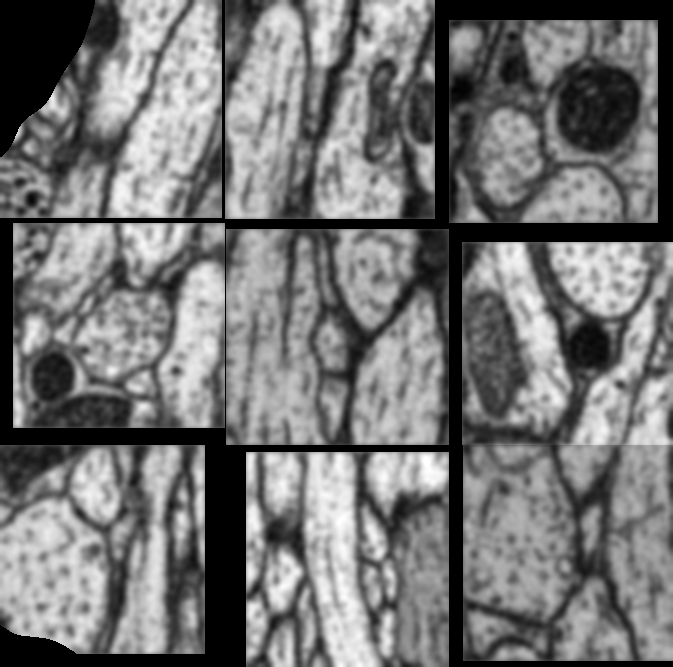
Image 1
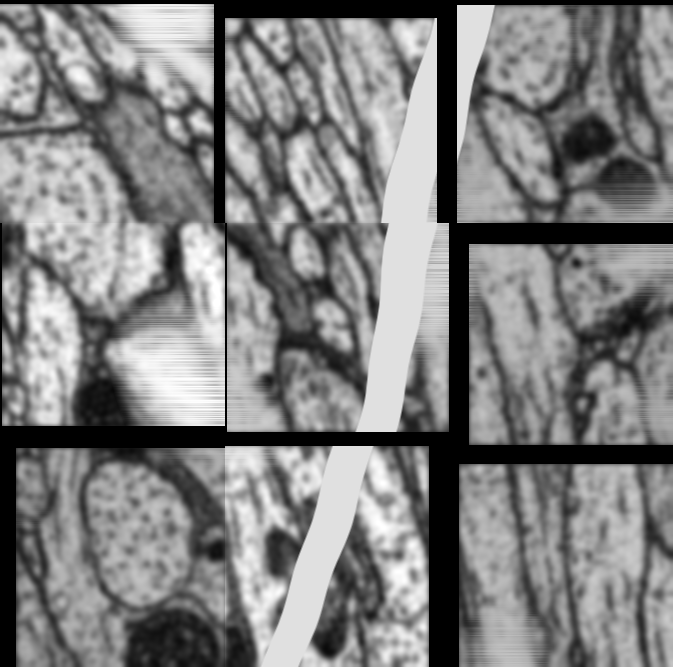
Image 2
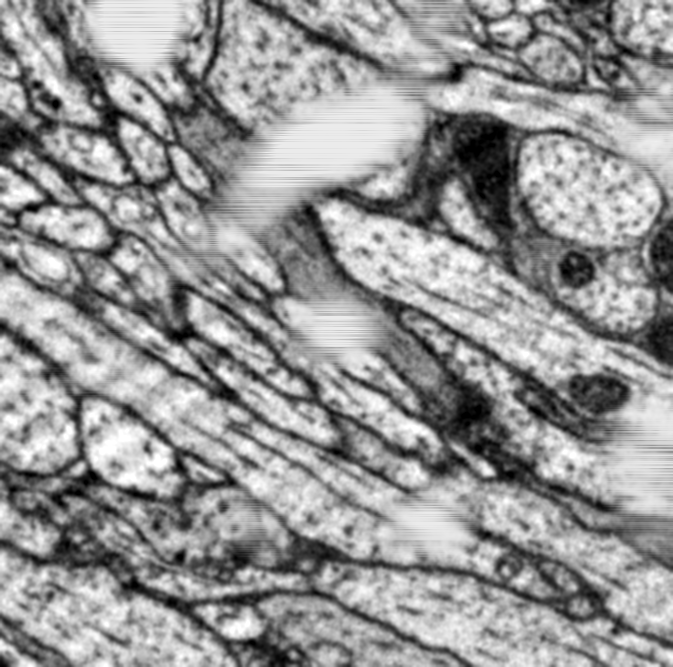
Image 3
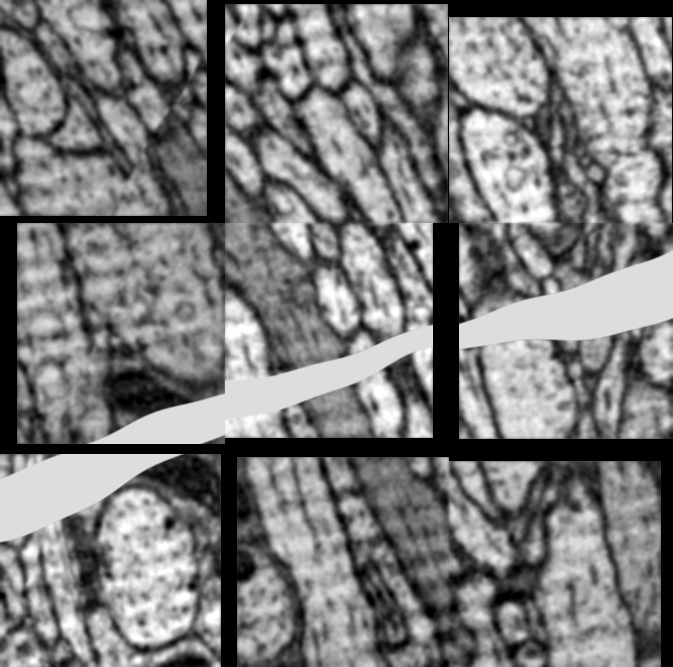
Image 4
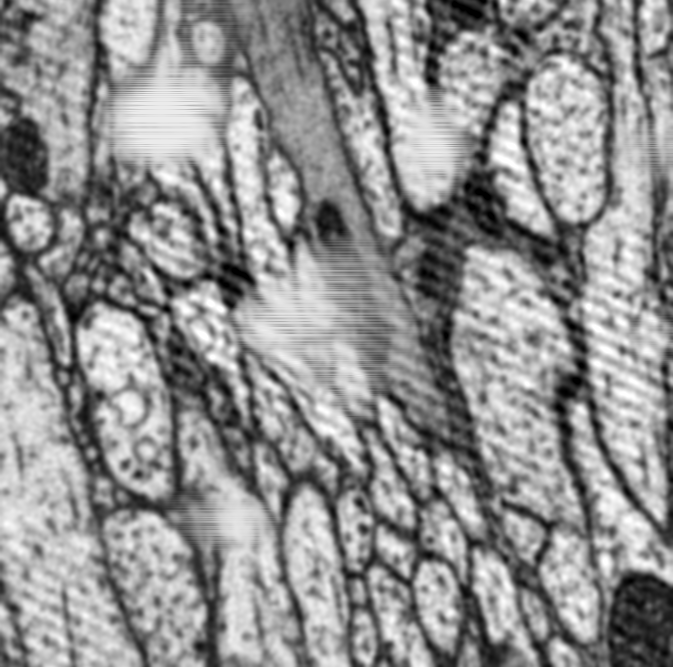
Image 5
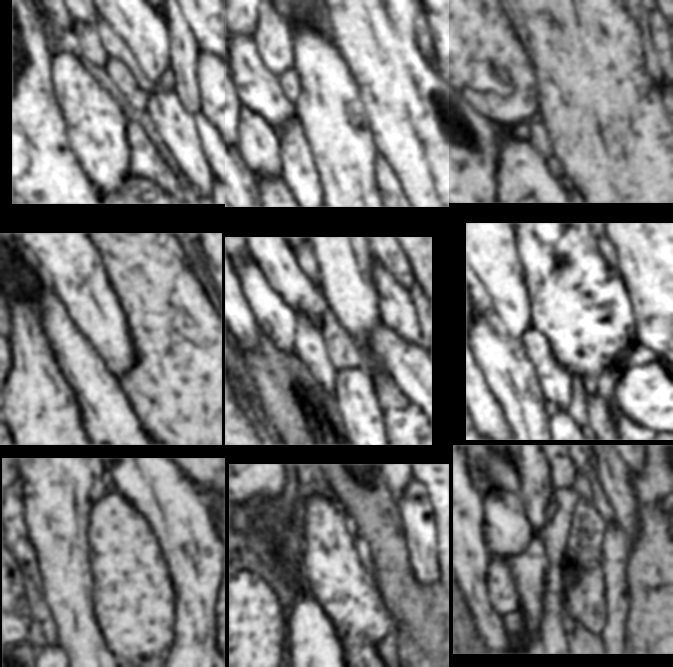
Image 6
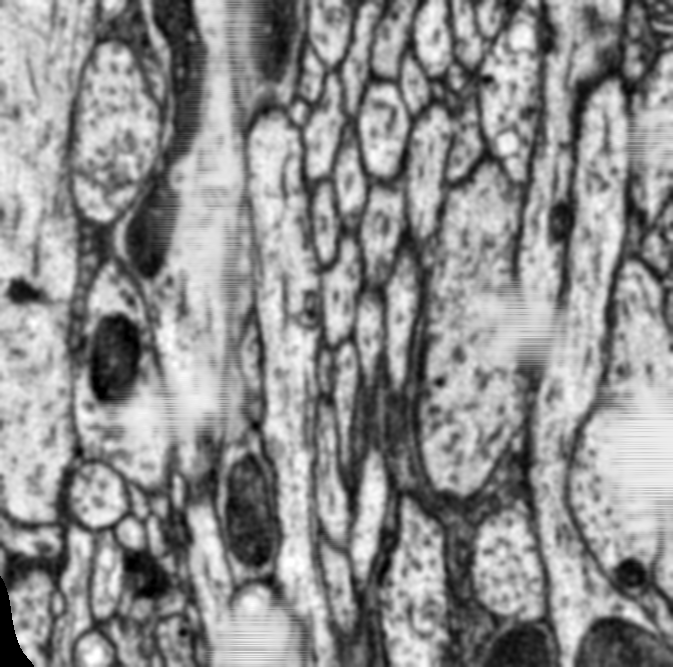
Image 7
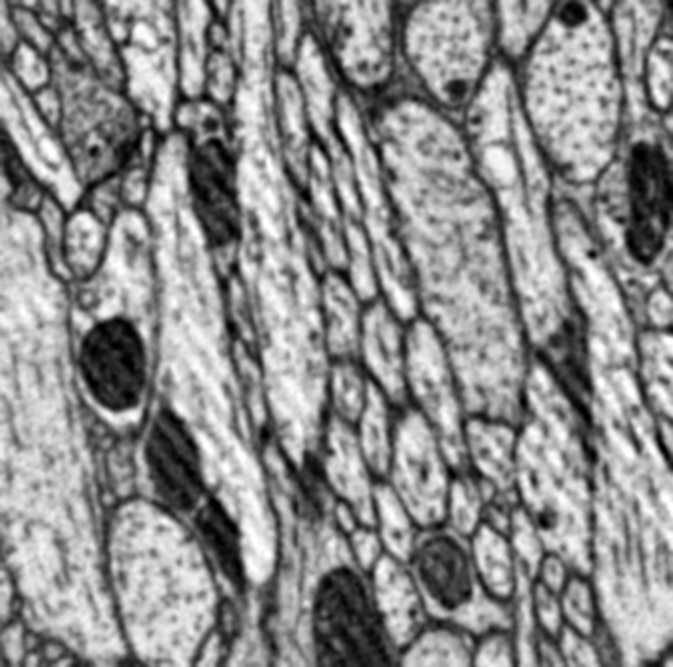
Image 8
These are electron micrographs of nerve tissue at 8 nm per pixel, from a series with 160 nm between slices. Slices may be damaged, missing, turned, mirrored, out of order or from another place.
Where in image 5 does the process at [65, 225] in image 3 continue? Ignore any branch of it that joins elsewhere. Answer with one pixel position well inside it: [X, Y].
[354, 524]

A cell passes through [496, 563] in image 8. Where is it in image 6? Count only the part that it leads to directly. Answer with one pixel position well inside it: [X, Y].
[141, 25]

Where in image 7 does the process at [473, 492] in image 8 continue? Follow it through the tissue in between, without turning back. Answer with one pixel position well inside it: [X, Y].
[414, 87]

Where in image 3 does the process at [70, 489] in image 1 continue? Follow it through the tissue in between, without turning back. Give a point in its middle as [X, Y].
[123, 453]

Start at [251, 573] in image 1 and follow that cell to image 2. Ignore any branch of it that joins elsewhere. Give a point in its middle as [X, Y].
[353, 172]

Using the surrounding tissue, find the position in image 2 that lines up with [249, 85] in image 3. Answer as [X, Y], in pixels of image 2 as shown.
[84, 186]

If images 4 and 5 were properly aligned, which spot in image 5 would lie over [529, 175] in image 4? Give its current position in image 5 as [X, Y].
[127, 452]

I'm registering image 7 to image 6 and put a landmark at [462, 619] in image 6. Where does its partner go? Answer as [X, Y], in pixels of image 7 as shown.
[321, 656]

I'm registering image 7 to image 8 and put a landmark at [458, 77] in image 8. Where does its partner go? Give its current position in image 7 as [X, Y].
[506, 542]

